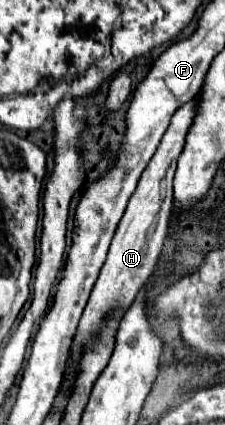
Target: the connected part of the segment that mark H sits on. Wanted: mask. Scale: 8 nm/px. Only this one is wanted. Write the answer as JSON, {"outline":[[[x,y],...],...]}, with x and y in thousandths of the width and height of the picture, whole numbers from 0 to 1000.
{"outline":[[[889,219],[818,242],[756,285],[756,299],[738,304],[738,318],[720,322],[702,355],[684,360],[684,369],[667,374],[658,393],[640,398],[604,449],[587,454],[560,501],[542,511],[542,520],[524,525],[524,539],[507,548],[489,591],[480,591],[480,609],[444,638],[444,652],[409,680],[409,694],[391,704],[391,718],[373,727],[373,741],[356,751],[347,779],[329,788],[329,816],[356,816],[356,831],[382,826],[382,812],[400,807],[436,760],[489,736],[516,732],[524,751],[560,736],[560,727],[578,722],[578,713],[596,708],[613,680],[649,666],[649,656],[676,647],[693,609],[711,600],[729,558],[738,558],[738,539],[747,539],[747,515],[756,515],[756,492],[764,492],[764,421],[773,421],[773,402],[782,402],[782,379],[791,365],[818,351],[818,327],[853,299],[853,285],[871,275],[871,242],[880,242]]]}

